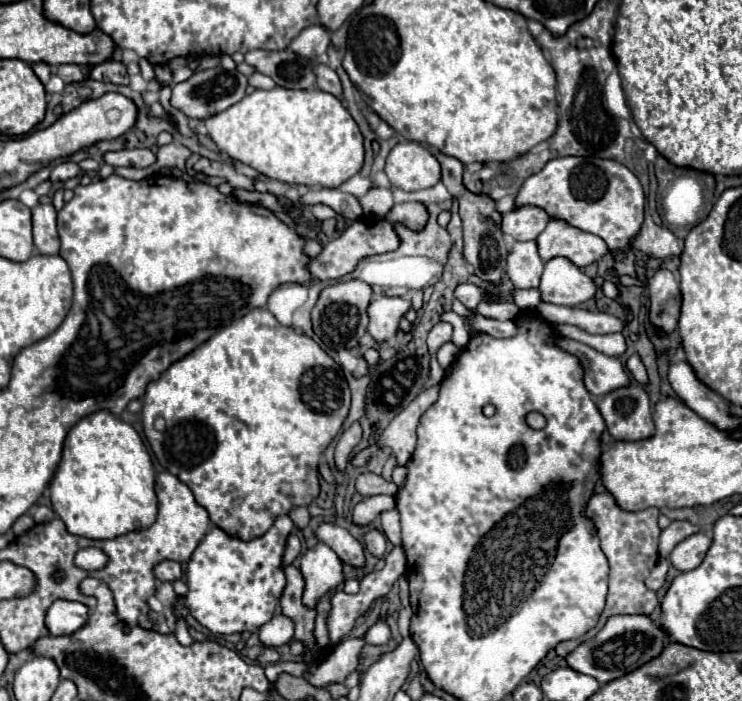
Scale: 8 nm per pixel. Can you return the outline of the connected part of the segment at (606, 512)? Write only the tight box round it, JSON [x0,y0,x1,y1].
[555,492,659,656]

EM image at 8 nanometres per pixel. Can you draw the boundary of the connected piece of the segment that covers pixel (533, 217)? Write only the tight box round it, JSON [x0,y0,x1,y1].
[503,206,549,240]

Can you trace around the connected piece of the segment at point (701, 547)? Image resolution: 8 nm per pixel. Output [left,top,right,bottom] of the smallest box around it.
[669,532,711,570]

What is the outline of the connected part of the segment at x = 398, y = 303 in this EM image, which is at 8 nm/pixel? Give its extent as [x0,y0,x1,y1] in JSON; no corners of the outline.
[367,296,411,342]

